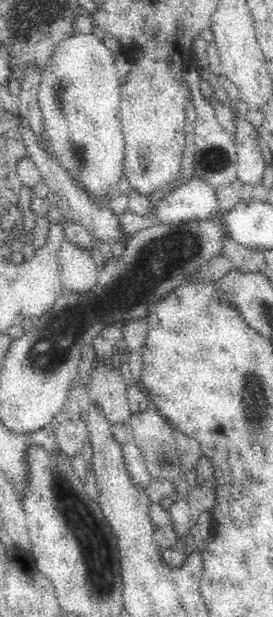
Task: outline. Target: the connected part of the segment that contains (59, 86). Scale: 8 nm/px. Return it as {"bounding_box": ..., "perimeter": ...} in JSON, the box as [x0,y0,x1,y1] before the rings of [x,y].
{"bounding_box":[38,31,124,196],"perimeter":[[[77,31],[54,45],[53,54],[41,75],[38,102],[50,151],[55,153],[63,168],[87,193],[111,196],[119,192],[117,186],[124,171],[124,136],[120,116],[121,87],[115,66],[115,55],[109,47],[105,47],[103,38],[99,39],[95,35]]]}

